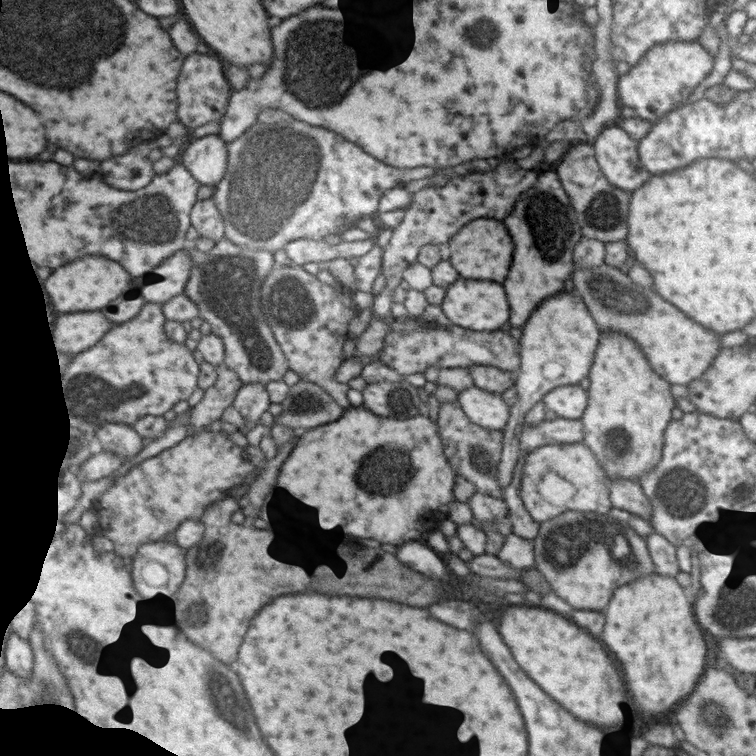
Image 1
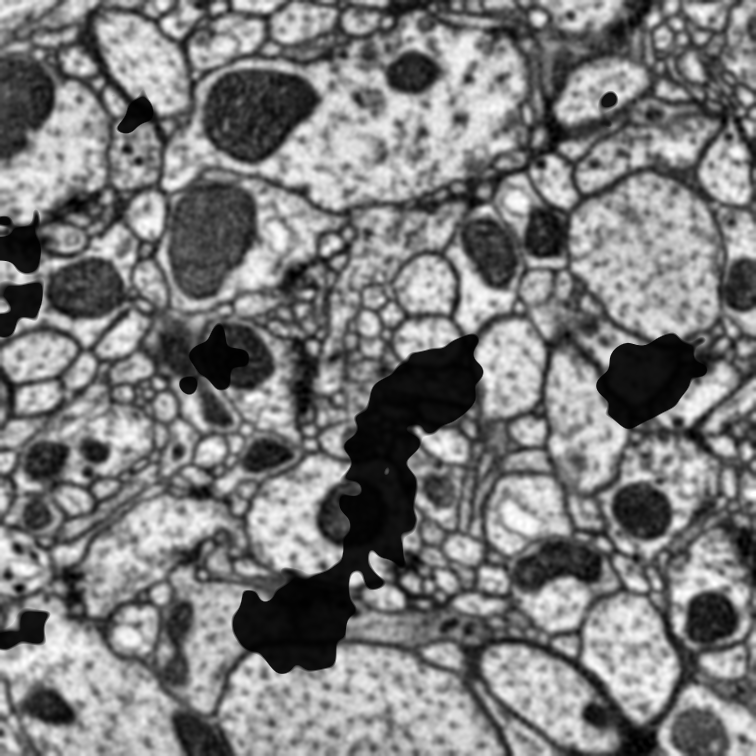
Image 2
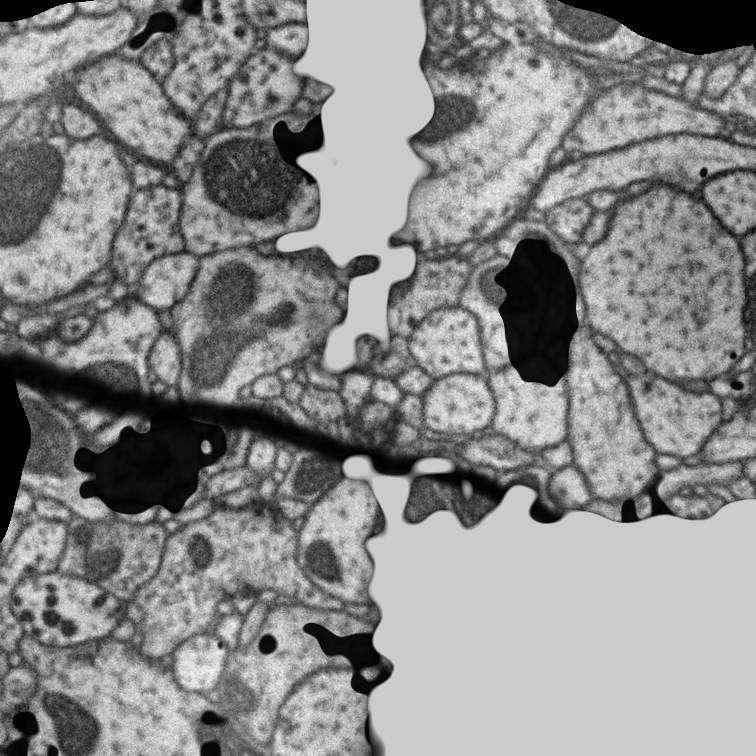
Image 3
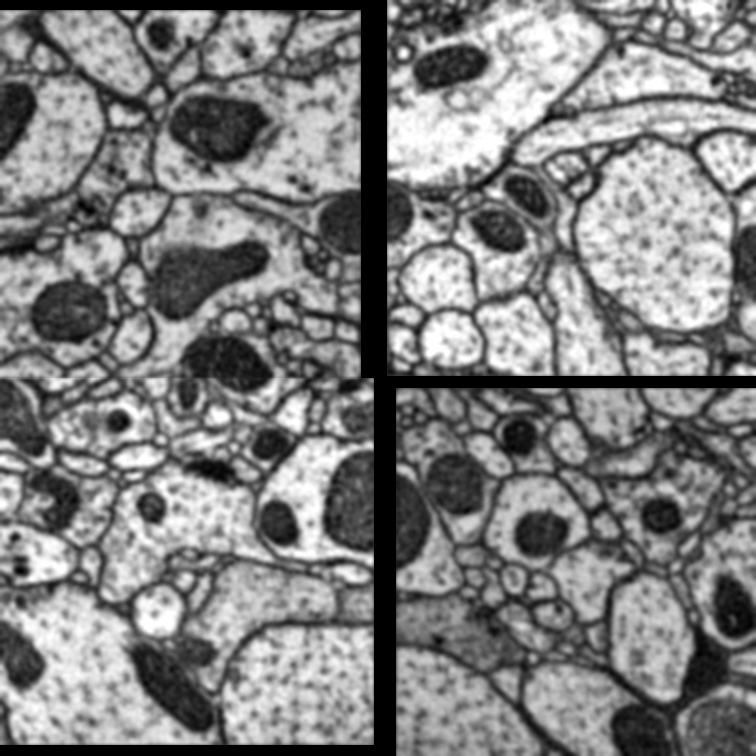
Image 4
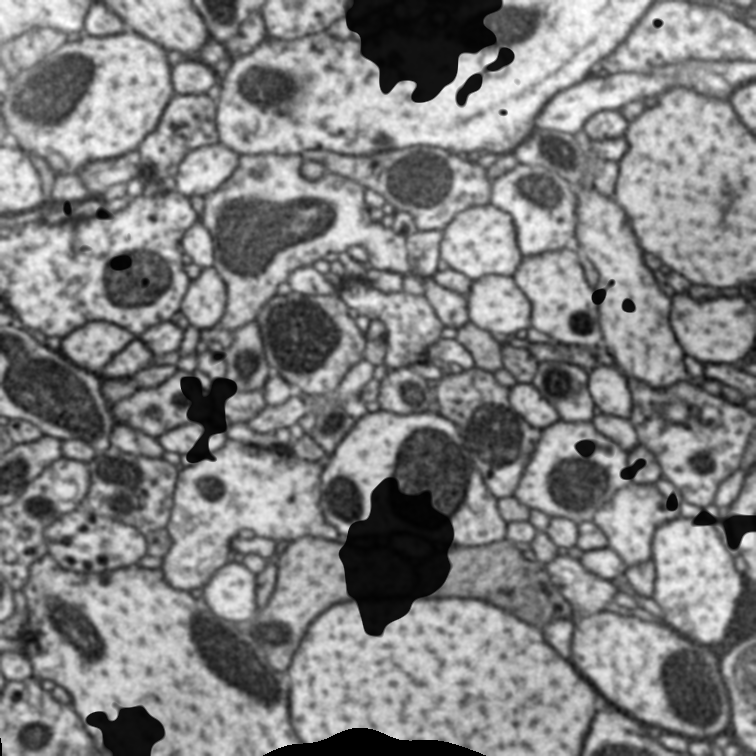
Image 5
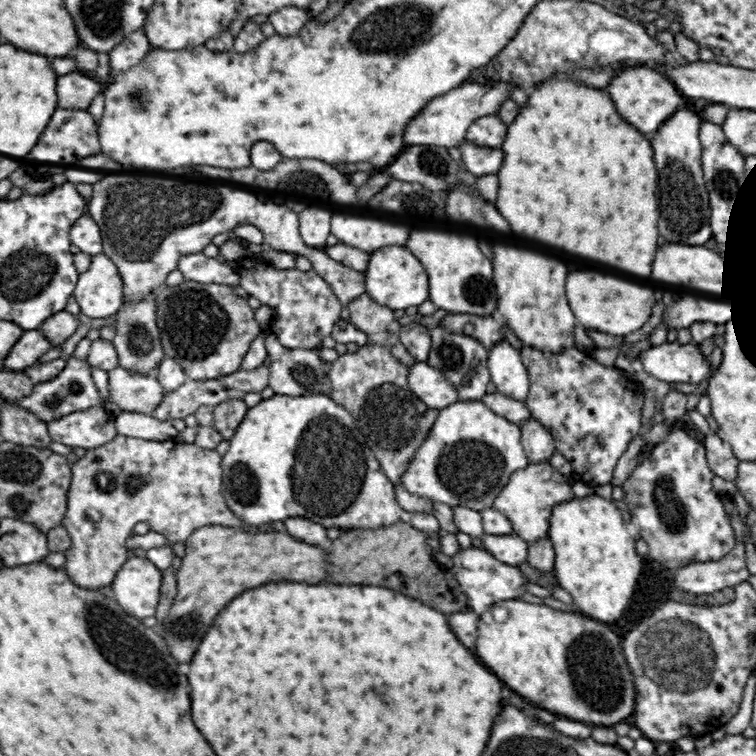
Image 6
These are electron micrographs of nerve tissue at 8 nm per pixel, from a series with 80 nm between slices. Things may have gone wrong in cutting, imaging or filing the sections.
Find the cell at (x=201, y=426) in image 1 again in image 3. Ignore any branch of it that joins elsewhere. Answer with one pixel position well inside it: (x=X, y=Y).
(x=231, y=438)

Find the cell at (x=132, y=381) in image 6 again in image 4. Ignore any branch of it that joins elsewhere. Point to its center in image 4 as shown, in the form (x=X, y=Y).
(x=167, y=424)

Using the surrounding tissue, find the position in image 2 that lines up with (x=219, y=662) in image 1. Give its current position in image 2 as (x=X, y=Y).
(x=197, y=719)

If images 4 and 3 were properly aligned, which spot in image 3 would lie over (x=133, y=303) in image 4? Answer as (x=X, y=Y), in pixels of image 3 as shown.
(x=165, y=380)

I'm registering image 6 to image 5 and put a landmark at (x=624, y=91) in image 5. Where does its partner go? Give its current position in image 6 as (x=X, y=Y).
(x=502, y=96)

